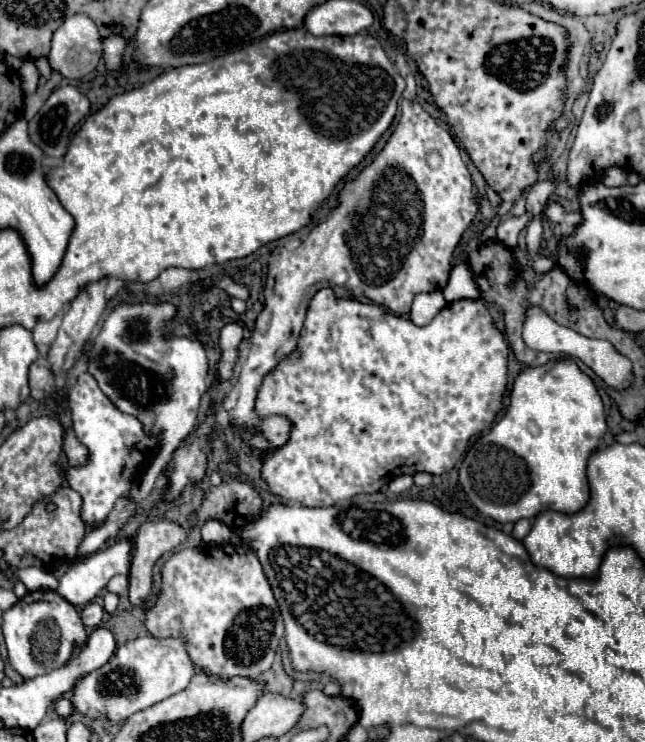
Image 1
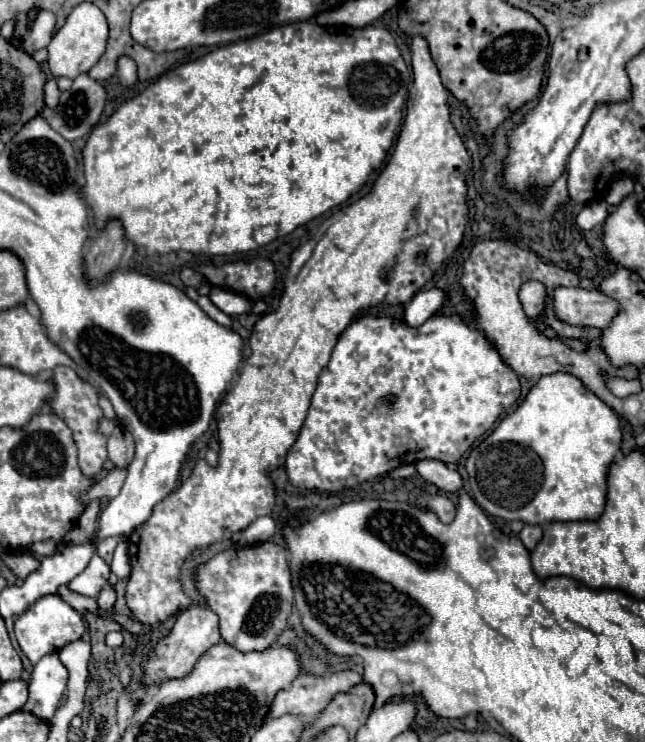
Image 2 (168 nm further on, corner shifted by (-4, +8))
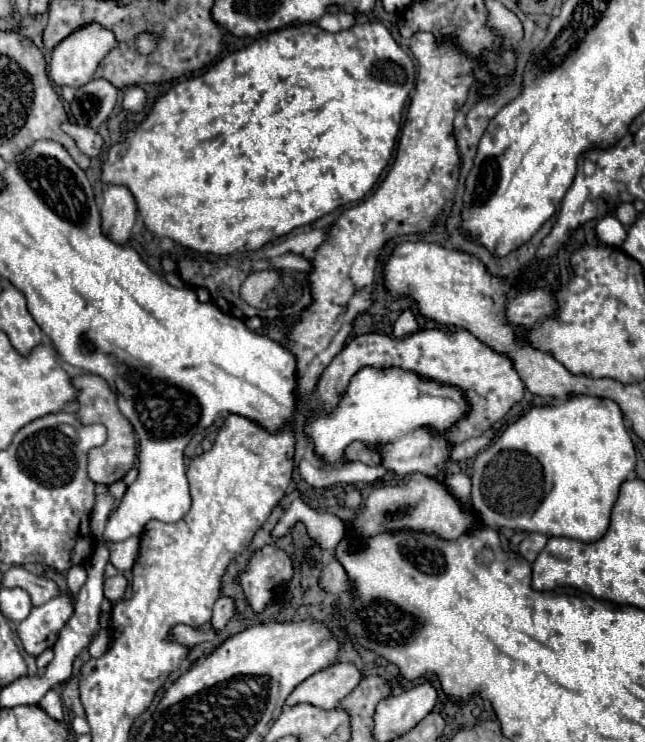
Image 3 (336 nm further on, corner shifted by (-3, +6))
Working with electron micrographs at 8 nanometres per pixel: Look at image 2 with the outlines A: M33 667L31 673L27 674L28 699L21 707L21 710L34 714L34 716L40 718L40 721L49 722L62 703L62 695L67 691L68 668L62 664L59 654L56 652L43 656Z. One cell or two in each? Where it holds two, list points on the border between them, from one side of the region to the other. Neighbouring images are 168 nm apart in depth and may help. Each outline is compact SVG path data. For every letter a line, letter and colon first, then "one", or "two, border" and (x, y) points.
A: one

